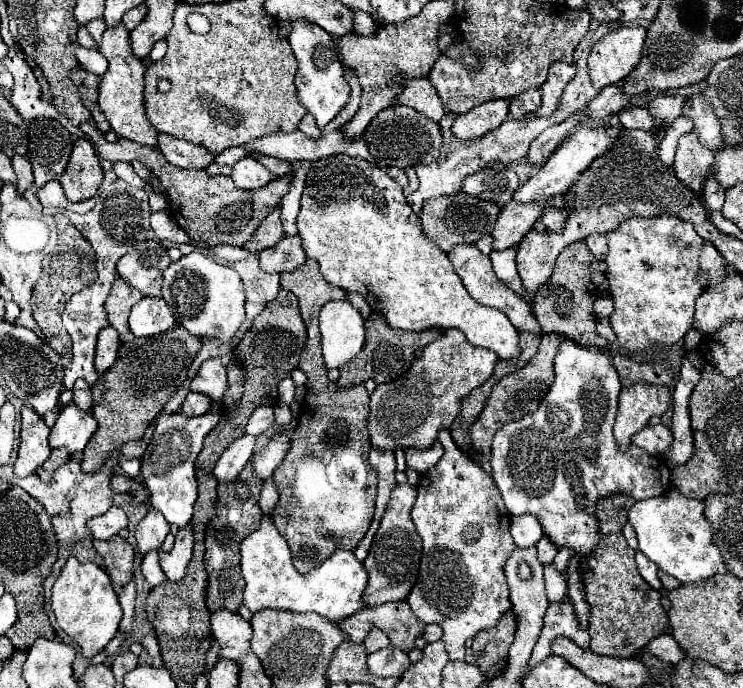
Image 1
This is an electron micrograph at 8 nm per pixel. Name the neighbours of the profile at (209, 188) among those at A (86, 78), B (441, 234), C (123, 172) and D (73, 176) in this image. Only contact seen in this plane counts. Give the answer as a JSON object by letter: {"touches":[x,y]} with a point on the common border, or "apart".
{"A":{"touches":[96,126]},"B":"apart","C":{"touches":[122,161]},"D":{"touches":[93,146]}}

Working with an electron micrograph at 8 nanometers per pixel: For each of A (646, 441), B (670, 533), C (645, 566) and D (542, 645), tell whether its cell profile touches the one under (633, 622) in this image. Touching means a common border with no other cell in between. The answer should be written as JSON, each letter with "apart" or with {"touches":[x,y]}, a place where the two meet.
{"A":"apart","B":{"touches":[628,511]},"C":{"touches":[642,576]},"D":{"touches":[589,637]}}

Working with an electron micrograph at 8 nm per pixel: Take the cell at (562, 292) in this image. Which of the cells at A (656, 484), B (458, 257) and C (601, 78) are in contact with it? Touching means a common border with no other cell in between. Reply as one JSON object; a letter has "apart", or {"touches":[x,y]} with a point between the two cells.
{"A":{"touches":[584,344]},"B":{"touches":[536,319]},"C":"apart"}

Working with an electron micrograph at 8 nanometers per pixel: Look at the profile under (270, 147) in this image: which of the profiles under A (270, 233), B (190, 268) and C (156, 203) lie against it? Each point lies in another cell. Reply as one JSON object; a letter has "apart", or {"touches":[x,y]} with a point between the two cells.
{"A":"apart","B":"apart","C":"apart"}

